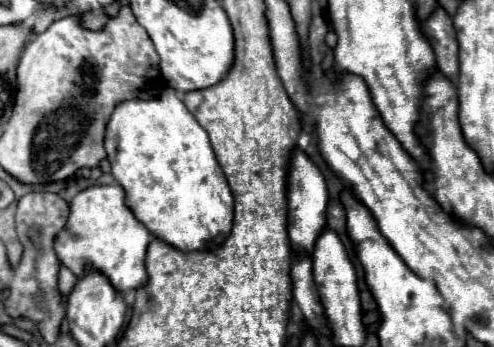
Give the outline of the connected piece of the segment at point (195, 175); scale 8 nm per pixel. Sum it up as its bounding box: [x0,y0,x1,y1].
[104,89,234,253]

